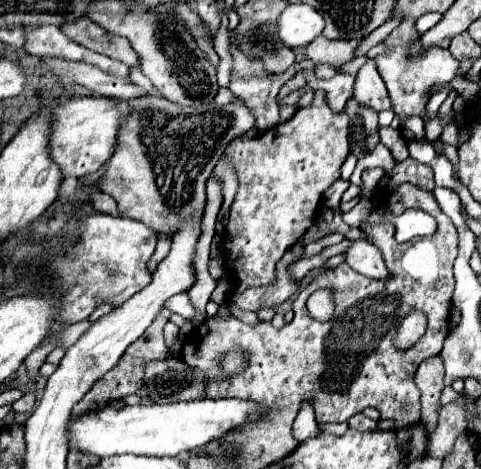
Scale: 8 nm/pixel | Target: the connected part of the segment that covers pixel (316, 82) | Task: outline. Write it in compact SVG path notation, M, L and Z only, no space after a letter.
M302 60L298 72L302 72L302 70L308 70L308 72L310 72L310 74L306 76L306 84L308 84L314 92L318 92L318 90L324 92L326 104L332 108L332 112L342 112L342 110L344 110L344 104L346 104L346 100L350 98L350 92L352 92L350 74L340 74L340 72L336 72L336 76L332 76L332 78L328 78L328 80L320 80L320 78L316 78L316 74L314 74L314 64L312 64L312 60Z

